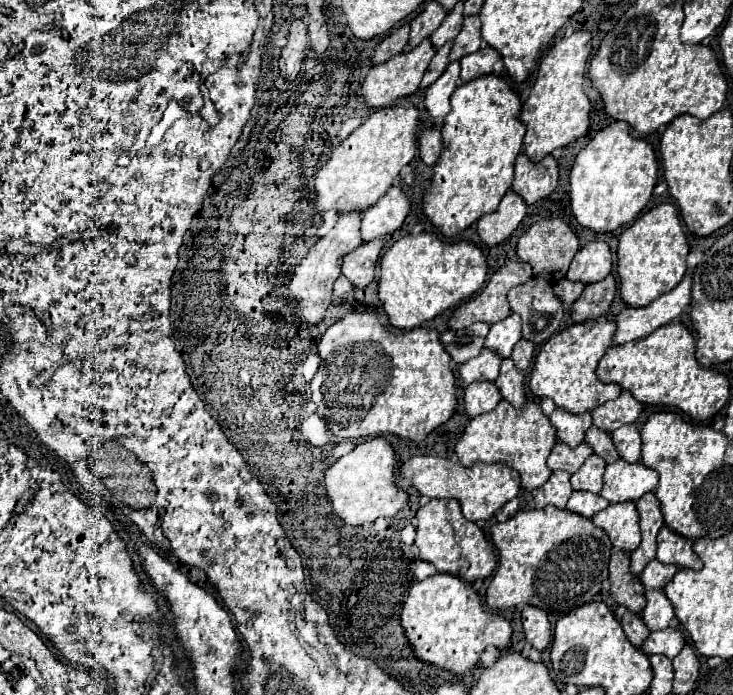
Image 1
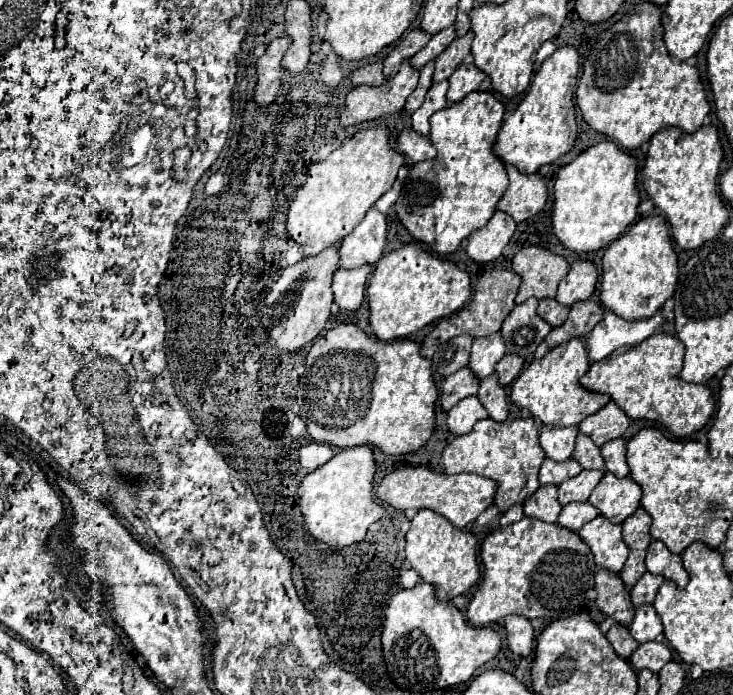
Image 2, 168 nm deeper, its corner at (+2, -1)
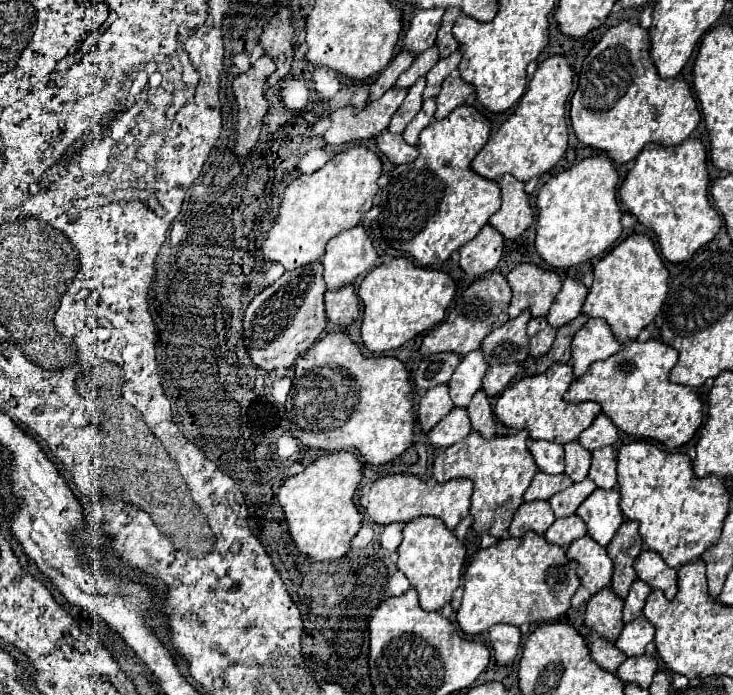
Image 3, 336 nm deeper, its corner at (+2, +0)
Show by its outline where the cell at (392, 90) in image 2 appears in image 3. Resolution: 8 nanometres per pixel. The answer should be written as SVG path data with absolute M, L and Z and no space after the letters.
M388 89L380 99L366 103L362 111L354 111L352 107L336 109L330 113L330 127L322 135L328 145L344 145L352 141L372 139L382 133L392 115L398 111L406 97L406 89Z

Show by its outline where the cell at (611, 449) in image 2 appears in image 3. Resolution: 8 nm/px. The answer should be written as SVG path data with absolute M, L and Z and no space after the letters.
M600 447L592 453L588 479L592 479L598 489L616 487L616 455L610 447Z

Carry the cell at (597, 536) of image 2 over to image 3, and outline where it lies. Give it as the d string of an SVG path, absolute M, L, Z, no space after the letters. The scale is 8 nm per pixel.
M588 535L576 539L566 549L568 561L576 561L576 575L580 577L580 585L590 591L590 595L598 593L600 589L610 585L612 577L612 559L608 557L606 549L600 547Z

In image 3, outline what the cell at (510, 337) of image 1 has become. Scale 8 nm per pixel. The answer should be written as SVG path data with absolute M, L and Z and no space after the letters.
M480 349L468 353L462 359L462 363L452 373L452 379L448 381L450 397L452 397L454 407L466 407L468 405L468 401L480 389L486 369L488 369L488 365L486 365L484 355L482 355Z

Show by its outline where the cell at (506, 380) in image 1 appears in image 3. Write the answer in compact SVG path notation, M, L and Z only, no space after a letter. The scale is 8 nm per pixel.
M478 391L472 397L472 401L470 401L470 405L466 409L468 409L472 431L480 433L482 437L492 439L494 431L496 431L496 419L494 419L494 413L492 413L490 397L484 391Z

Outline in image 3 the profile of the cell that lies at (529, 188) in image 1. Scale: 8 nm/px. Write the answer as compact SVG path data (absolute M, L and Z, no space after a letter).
M502 175L498 179L502 193L502 207L490 217L490 225L502 233L504 239L520 237L534 221L534 209L528 203L528 195L524 193L524 183L512 179L510 175Z

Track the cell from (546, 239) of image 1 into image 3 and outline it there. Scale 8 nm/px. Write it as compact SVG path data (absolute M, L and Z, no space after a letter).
M532 263L516 265L506 279L512 289L512 319L522 311L530 311L530 317L546 317L556 293L562 287L562 279L558 277L558 273L540 269Z

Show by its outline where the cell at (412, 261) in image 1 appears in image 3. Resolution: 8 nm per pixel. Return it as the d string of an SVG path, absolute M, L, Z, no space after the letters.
M396 257L372 269L358 287L358 297L364 303L360 337L370 353L384 353L402 347L416 335L430 331L444 319L450 301L456 295L456 285L448 273L416 267L406 257Z

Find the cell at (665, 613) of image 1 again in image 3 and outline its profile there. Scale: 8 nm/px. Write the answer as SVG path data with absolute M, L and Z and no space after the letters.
M638 617L636 621L624 625L624 629L614 645L626 657L638 657L638 655L644 655L644 649L652 639L654 639L654 627L644 617Z

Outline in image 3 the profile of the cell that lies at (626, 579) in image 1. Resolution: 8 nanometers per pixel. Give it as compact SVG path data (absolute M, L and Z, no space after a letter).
M604 587L594 597L590 597L586 605L584 625L590 631L604 637L606 641L616 641L616 637L624 627L622 607L624 607L624 601L616 597L616 593L610 587Z

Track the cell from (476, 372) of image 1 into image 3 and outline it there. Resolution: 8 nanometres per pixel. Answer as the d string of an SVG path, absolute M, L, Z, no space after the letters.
M436 385L434 389L426 391L420 397L418 409L416 409L416 419L420 423L420 429L428 433L442 417L446 417L452 411L452 401L448 395L448 385Z

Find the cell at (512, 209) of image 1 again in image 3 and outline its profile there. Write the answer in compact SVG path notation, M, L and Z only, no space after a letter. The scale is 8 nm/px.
M486 225L470 243L460 249L460 269L472 277L490 273L502 257L504 237Z

